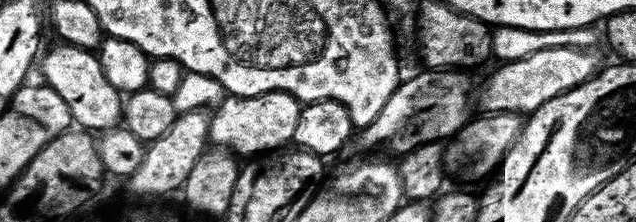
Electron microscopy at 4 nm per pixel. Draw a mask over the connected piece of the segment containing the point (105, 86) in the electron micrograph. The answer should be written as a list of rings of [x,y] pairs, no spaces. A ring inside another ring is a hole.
[[[56,43],[56,46],[46,53],[38,61],[38,69],[40,65],[40,73],[44,76],[41,77],[43,84],[64,100],[73,122],[81,130],[112,129],[121,124],[122,95],[106,79],[99,56],[93,50]]]

